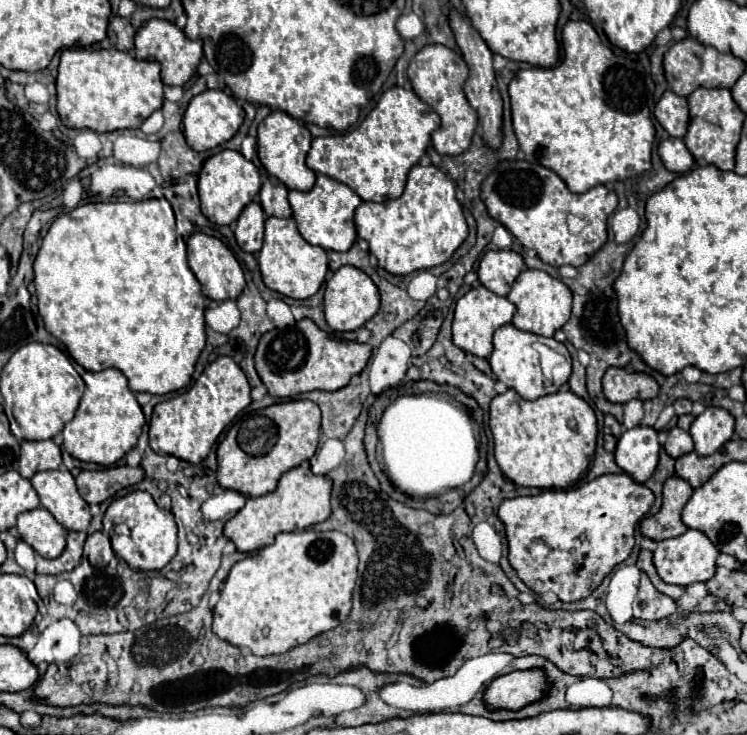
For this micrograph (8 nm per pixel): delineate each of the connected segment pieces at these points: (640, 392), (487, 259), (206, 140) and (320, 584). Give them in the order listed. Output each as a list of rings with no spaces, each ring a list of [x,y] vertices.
[[[609,367],[603,377],[603,393],[611,403],[627,403],[631,399],[645,401],[659,393],[659,385],[647,373],[629,373],[621,367]]]
[[[503,249],[503,251],[487,251],[479,263],[477,275],[483,287],[487,287],[497,295],[507,295],[517,275],[525,269],[527,265],[519,253]]]
[[[209,89],[193,97],[193,101],[189,103],[183,117],[183,133],[187,137],[189,147],[193,147],[195,151],[209,151],[221,143],[227,143],[239,131],[241,123],[243,123],[243,109],[237,105],[237,101],[219,89],[215,91]]]
[[[291,531],[291,533],[279,533],[275,537],[273,545],[259,549],[251,557],[245,557],[243,561],[235,563],[233,569],[229,571],[229,577],[225,579],[223,589],[221,589],[221,599],[217,601],[217,605],[213,609],[213,633],[219,635],[221,639],[229,641],[231,645],[247,647],[253,655],[261,655],[263,657],[263,655],[285,653],[285,651],[293,649],[295,645],[307,643],[315,635],[321,635],[321,633],[325,633],[329,629],[335,629],[339,623],[343,623],[347,619],[347,615],[351,613],[351,595],[353,595],[355,581],[357,581],[357,549],[355,549],[353,539],[347,537],[345,533],[341,533],[341,531],[325,531],[325,533],[319,533],[319,531]]]

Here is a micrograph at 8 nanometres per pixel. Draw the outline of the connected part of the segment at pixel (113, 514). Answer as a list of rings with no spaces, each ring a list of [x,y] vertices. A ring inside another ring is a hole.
[[[131,491],[113,499],[102,523],[102,531],[109,535],[115,557],[123,559],[135,571],[163,569],[177,553],[177,525],[173,513],[157,507],[147,491]]]

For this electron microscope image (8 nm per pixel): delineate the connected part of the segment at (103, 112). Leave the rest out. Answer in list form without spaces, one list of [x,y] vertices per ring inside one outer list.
[[[65,49],[61,53],[57,75],[57,113],[65,127],[93,129],[97,133],[111,133],[119,129],[137,129],[143,121],[163,105],[161,67],[155,61],[137,61],[127,51],[117,49]]]

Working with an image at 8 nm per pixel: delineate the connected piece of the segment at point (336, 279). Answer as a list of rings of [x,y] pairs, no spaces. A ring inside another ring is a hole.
[[[341,267],[325,285],[325,319],[333,331],[355,331],[379,311],[379,291],[367,273],[357,267]]]

